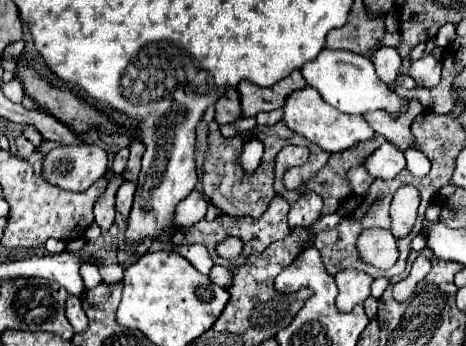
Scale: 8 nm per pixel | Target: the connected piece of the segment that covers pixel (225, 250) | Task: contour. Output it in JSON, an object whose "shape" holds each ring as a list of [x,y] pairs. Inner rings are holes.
{"shape":[[[228,237],[225,241],[216,246],[216,252],[226,259],[232,259],[236,255],[240,255],[243,247],[243,242],[236,237]]]}

